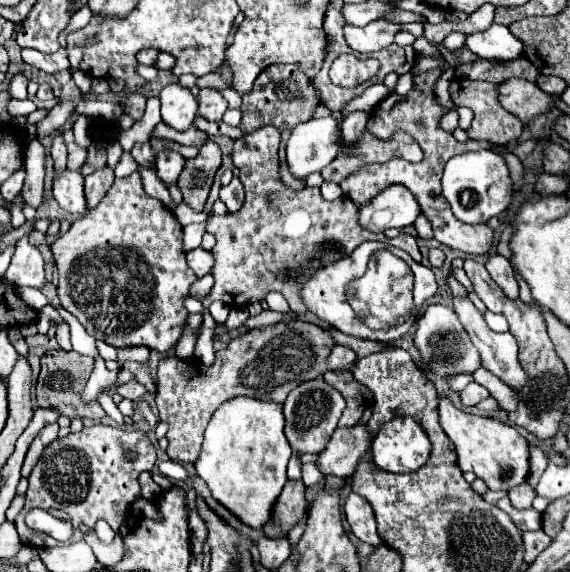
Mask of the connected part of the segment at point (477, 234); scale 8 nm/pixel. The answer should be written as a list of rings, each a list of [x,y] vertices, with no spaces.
[[[433,68],[433,70],[425,72],[425,74],[415,76],[415,86],[409,90],[409,94],[405,94],[405,96],[399,96],[395,92],[389,94],[371,112],[371,118],[367,122],[367,130],[371,134],[379,136],[379,138],[385,138],[385,140],[389,140],[397,130],[403,130],[403,132],[411,134],[413,140],[421,146],[425,158],[421,162],[407,162],[403,158],[391,158],[385,164],[363,166],[357,174],[351,174],[349,178],[345,178],[341,182],[341,188],[343,188],[343,194],[347,198],[351,198],[355,204],[363,204],[363,202],[371,200],[375,196],[375,192],[381,192],[385,186],[389,186],[389,184],[403,184],[403,186],[407,186],[411,190],[411,194],[415,196],[415,200],[421,206],[421,212],[431,222],[431,226],[433,226],[433,238],[435,240],[439,240],[441,244],[445,244],[449,248],[461,250],[465,254],[485,254],[489,250],[491,242],[493,242],[491,228],[485,226],[485,224],[483,226],[467,226],[467,224],[459,222],[453,216],[449,204],[441,196],[441,174],[443,174],[447,158],[451,158],[455,154],[461,154],[461,152],[467,152],[467,150],[491,148],[491,144],[487,144],[487,142],[475,142],[475,140],[467,140],[465,144],[457,142],[449,132],[445,132],[439,126],[441,114],[447,112],[443,106],[437,104],[435,94],[433,94],[433,84],[439,78],[439,74],[441,74],[441,70]]]

